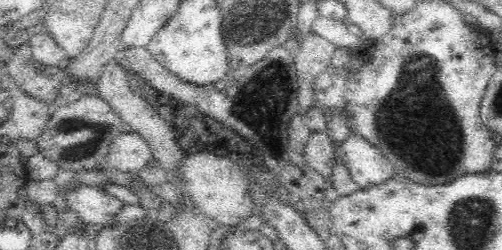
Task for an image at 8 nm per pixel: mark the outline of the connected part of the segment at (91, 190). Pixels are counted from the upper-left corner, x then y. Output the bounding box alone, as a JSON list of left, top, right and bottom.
[65,186,125,228]

